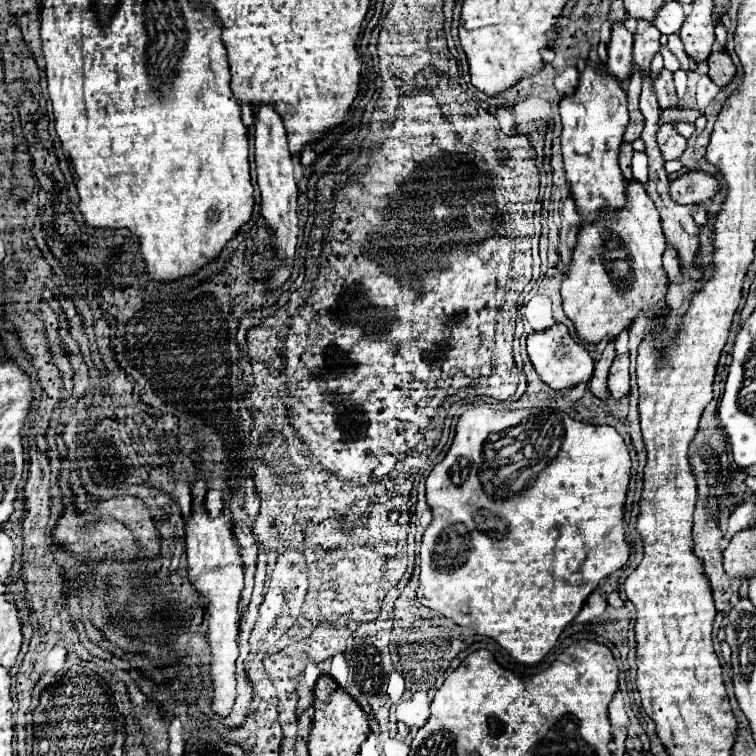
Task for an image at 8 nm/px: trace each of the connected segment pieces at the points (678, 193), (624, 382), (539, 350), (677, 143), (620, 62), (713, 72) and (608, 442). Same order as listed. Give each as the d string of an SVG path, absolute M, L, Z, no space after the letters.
M688 172L670 182L670 196L678 204L702 204L718 190L720 184L710 172Z
M628 354L616 356L612 368L610 368L610 376L608 376L608 388L610 388L610 396L614 400L620 400L624 396L630 394L630 360Z
M554 324L552 328L548 328L544 332L534 332L528 336L526 342L528 342L528 356L530 356L534 370L538 372L540 380L544 384L548 384L552 390L574 388L574 386L588 382L592 378L594 360L590 358L584 344L576 344L570 338L570 332L564 324Z
M664 124L658 130L658 148L662 152L662 158L668 160L678 160L682 152L686 150L686 138L680 136L672 124Z
M620 22L612 26L612 40L608 44L606 66L608 72L622 84L632 76L632 34Z
M714 52L710 58L708 58L708 76L712 78L712 82L720 88L728 86L736 74L736 66L732 62L732 58L726 54L726 52Z
M470 406L466 414L458 418L454 442L446 454L446 458L434 466L430 476L426 478L426 500L432 508L432 524L426 528L422 536L420 548L420 584L416 590L416 598L422 606L440 612L442 616L454 620L460 626L472 628L480 636L488 636L496 640L504 650L512 654L522 664L540 662L550 648L556 644L558 636L566 628L568 622L576 618L586 598L594 592L602 578L608 578L612 572L620 570L630 556L630 540L624 530L624 506L626 492L630 484L630 452L622 440L622 436L612 426L584 424L572 420L568 414L550 408L530 408L530 410L492 410L490 406Z

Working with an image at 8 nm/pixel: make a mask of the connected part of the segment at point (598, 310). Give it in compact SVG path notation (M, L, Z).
M634 180L626 184L626 206L620 212L600 212L594 224L582 224L570 272L562 282L564 314L574 322L582 342L612 342L642 312L648 318L666 316L668 276L662 266L664 250L666 238L660 214L644 186Z

